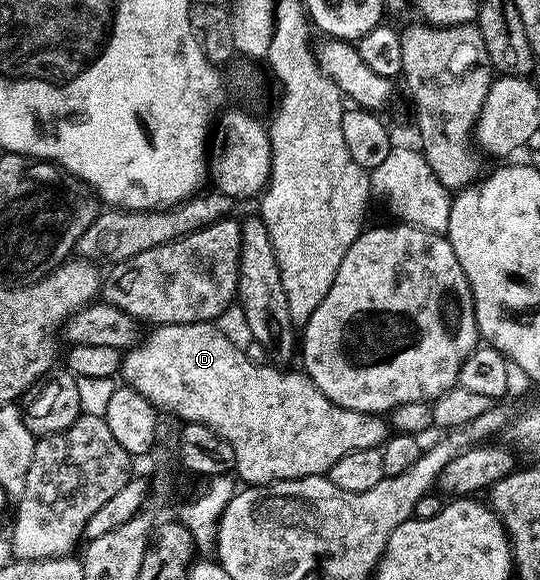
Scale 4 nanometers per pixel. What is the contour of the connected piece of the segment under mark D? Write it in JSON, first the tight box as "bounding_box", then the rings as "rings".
{"bounding_box":[120,321,392,486],"rings":[[[201,321],[200,323],[172,323],[171,325],[155,325],[149,331],[150,334],[143,336],[141,340],[125,350],[124,356],[121,358],[120,377],[123,377],[125,384],[129,388],[140,391],[140,395],[144,395],[144,399],[148,399],[154,404],[155,409],[170,413],[175,413],[179,417],[179,422],[189,423],[195,421],[204,427],[208,427],[216,435],[220,435],[220,439],[224,439],[232,447],[234,452],[234,468],[239,482],[245,483],[247,486],[252,485],[271,485],[273,481],[291,481],[292,479],[300,479],[301,477],[320,477],[329,474],[332,463],[336,463],[336,459],[340,459],[340,455],[348,455],[348,451],[362,451],[364,449],[377,449],[381,447],[392,436],[389,420],[385,416],[376,413],[357,413],[351,409],[340,407],[336,403],[332,403],[332,399],[328,399],[328,395],[324,395],[316,387],[316,383],[311,377],[307,377],[305,372],[285,373],[282,369],[273,369],[273,364],[267,363],[257,365],[252,359],[245,354],[242,347],[234,346],[220,330],[217,329],[214,321]]]}

